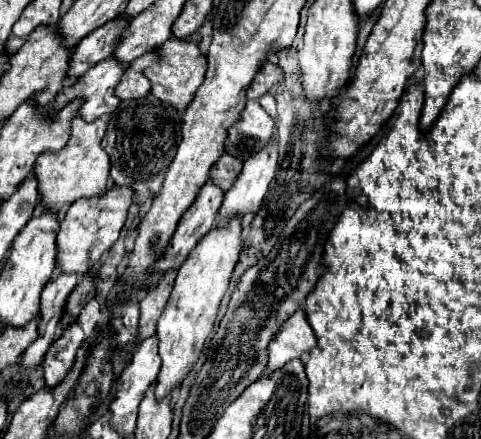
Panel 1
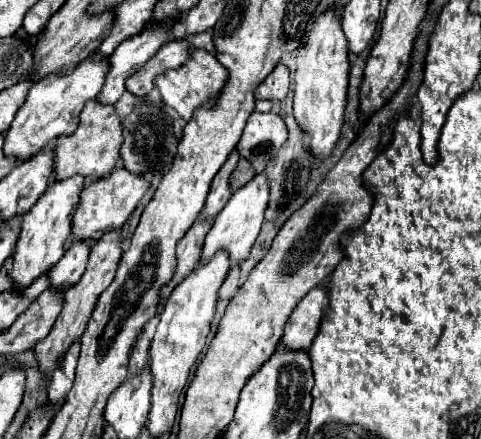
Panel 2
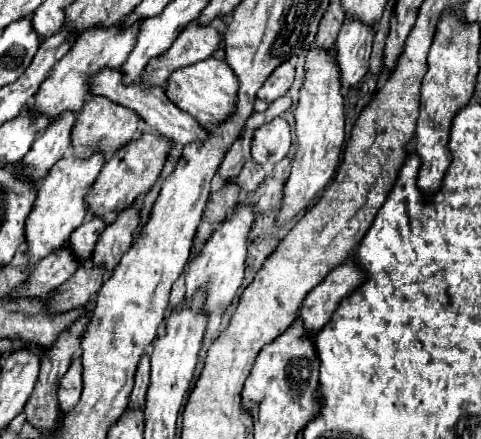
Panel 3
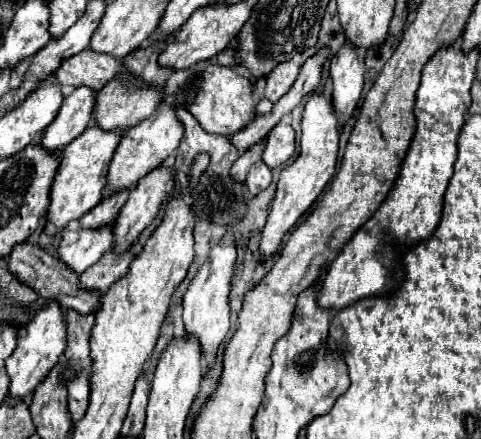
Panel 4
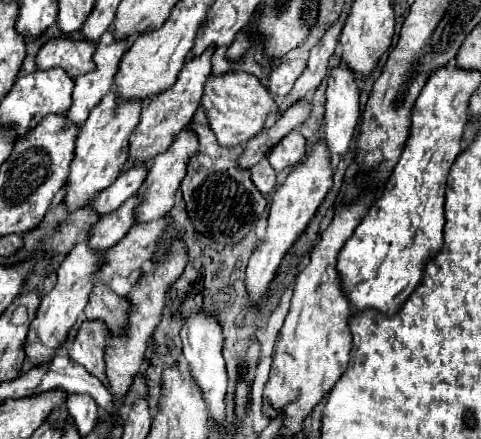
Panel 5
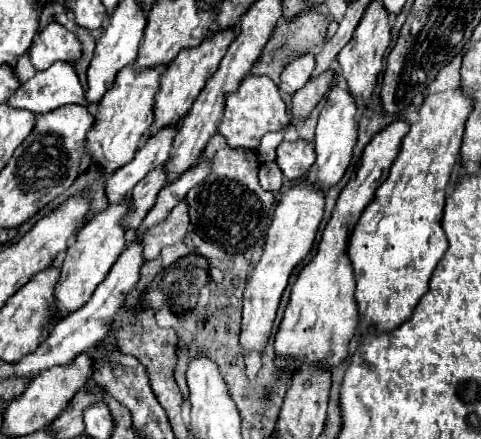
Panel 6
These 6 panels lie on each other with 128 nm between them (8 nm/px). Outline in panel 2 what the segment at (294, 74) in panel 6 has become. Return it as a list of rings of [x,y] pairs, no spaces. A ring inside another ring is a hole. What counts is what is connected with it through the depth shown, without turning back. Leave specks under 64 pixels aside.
[[[282,62],[272,70],[272,74],[256,88],[254,96],[258,100],[284,100],[288,94],[290,70]]]

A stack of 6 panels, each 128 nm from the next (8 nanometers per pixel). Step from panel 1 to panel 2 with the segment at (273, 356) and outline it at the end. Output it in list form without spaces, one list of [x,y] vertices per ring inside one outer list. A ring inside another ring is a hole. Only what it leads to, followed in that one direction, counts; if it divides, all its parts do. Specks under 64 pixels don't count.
[[[322,284],[308,292],[294,308],[286,324],[282,344],[292,350],[308,350],[320,328],[320,320],[326,308],[328,308],[328,286]]]

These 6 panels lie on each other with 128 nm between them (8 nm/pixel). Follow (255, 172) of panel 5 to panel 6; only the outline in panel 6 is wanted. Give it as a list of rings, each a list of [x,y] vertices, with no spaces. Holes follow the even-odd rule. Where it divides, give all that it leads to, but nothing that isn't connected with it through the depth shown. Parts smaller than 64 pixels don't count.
[[[268,162],[260,168],[260,186],[264,190],[270,190],[270,192],[280,192],[282,188],[282,182],[284,182],[284,174],[280,172],[278,164],[276,162]]]

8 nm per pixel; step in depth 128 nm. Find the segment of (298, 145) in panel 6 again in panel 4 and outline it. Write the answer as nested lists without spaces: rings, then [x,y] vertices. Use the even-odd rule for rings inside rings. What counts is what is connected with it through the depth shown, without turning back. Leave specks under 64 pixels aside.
[[[280,122],[272,128],[272,132],[268,132],[268,142],[266,142],[266,150],[262,160],[270,166],[270,168],[278,168],[284,166],[296,152],[296,132],[290,124]]]

